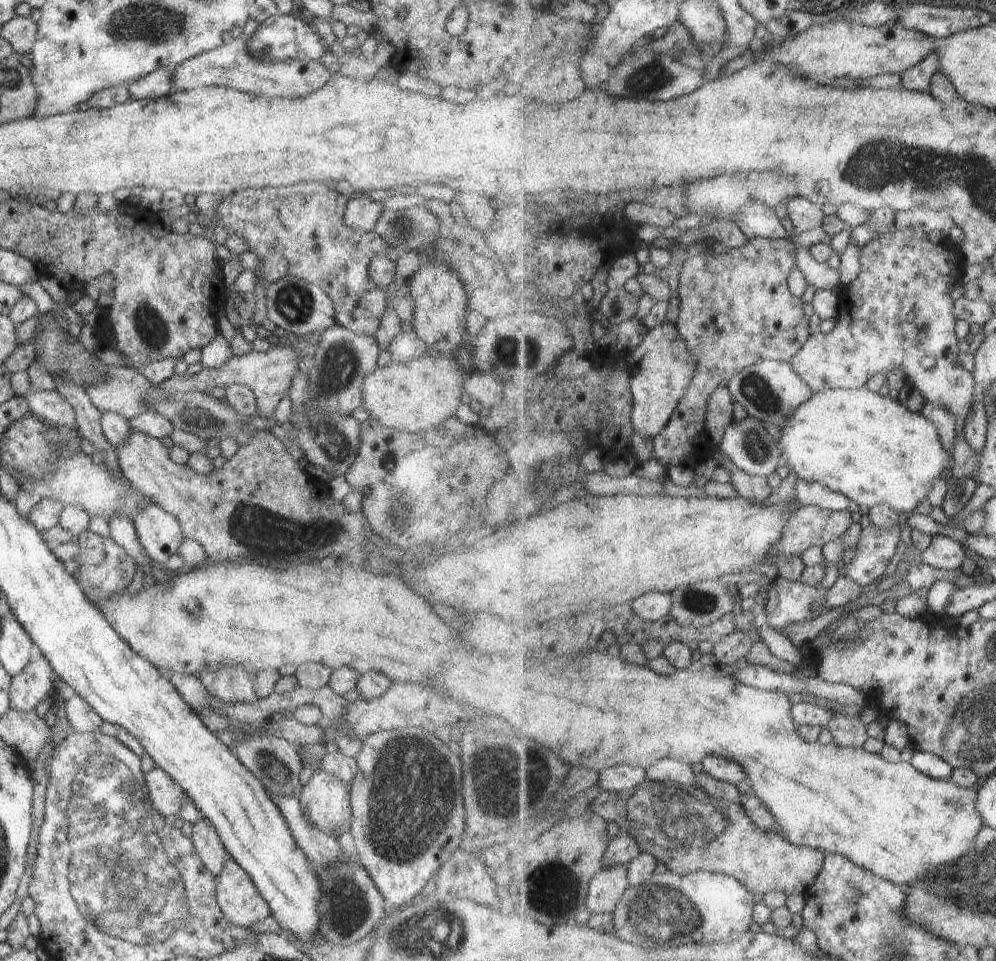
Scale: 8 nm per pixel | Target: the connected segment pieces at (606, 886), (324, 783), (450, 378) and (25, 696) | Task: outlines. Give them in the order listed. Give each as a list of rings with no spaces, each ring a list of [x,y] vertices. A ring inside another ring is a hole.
[[[628,866],[604,868],[592,882],[587,908],[592,914],[615,913],[622,894],[626,894],[630,886]]]
[[[320,770],[301,787],[298,797],[304,816],[324,834],[334,839],[334,832],[351,830],[350,786],[336,776]]]
[[[429,353],[407,363],[391,362],[366,375],[362,402],[366,412],[382,426],[402,433],[424,432],[440,426],[466,400],[464,378],[468,370],[456,358]]]
[[[35,651],[20,674],[11,677],[8,690],[10,707],[22,712],[35,710],[40,702],[49,698],[54,692],[52,671],[53,668],[44,655]]]

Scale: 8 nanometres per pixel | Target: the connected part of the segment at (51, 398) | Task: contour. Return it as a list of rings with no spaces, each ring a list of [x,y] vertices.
[[[30,389],[23,397],[28,404],[29,414],[35,415],[48,425],[63,426],[78,431],[76,412],[60,393]]]

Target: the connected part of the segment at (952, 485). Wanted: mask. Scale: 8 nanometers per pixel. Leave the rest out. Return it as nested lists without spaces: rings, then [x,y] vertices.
[[[952,471],[949,472],[948,492],[942,507],[950,519],[957,519],[966,510],[966,506],[972,502],[972,498],[979,490],[979,485],[980,483],[972,476],[960,478]]]

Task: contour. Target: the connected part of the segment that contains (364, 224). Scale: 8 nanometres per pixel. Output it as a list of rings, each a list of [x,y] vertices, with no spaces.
[[[356,194],[347,202],[344,224],[356,232],[372,232],[383,213],[380,202]]]

